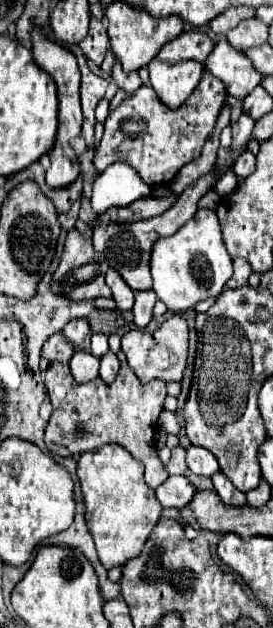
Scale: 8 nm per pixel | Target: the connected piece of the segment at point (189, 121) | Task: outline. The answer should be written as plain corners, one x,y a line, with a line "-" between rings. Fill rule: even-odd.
203,71
201,83
197,85
195,93
177,111
167,109
167,105
159,101
151,85
143,85
135,93
117,91
109,101
105,133
93,159
95,169
103,171
115,161
125,161
133,165
139,177
151,187
171,183
171,179
183,165
201,157
201,149
209,133
215,129
225,101
225,85
221,85
221,81
207,71

